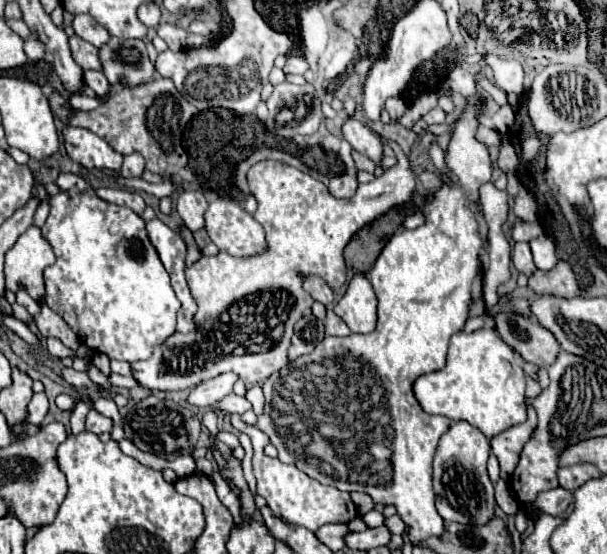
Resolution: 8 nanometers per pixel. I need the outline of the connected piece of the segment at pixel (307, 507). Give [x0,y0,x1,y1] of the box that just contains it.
[243,426,357,532]

